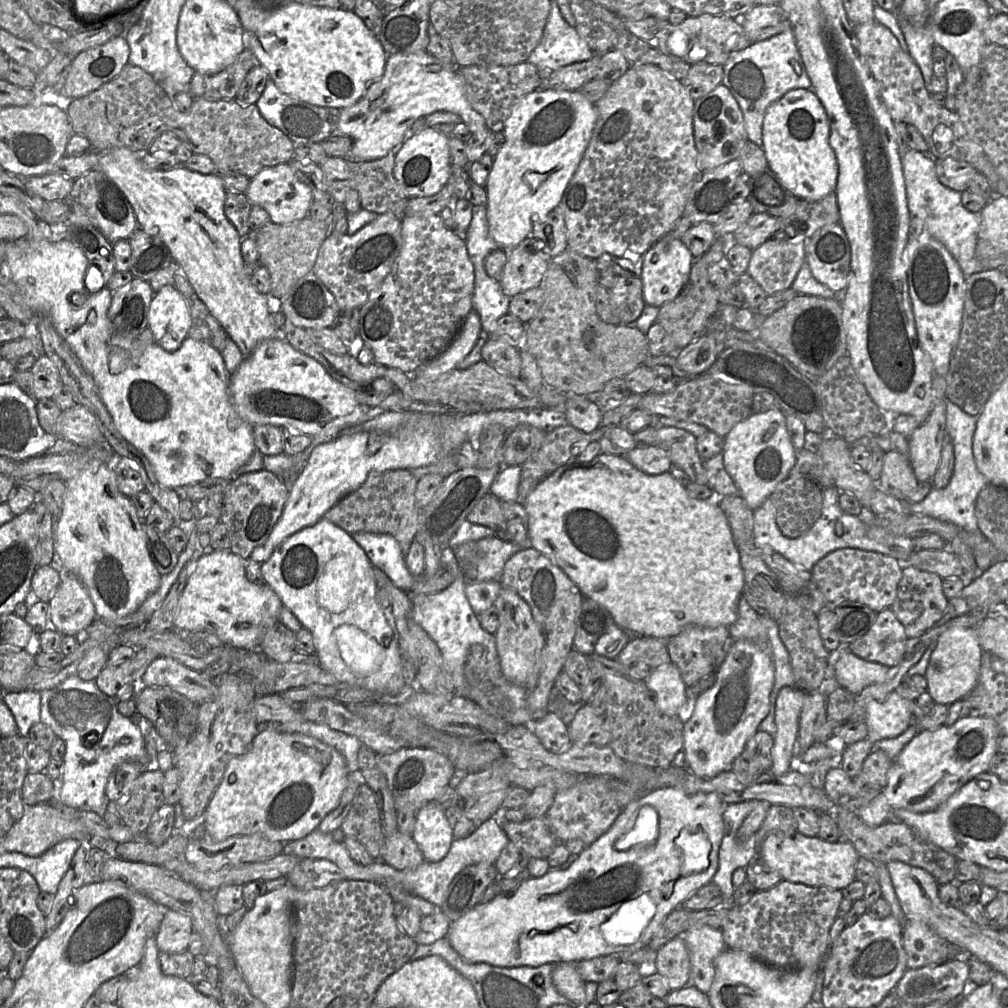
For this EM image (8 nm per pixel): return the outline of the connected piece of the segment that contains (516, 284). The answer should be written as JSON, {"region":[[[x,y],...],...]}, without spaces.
{"region":[[[527,237],[515,248],[508,250],[507,262],[499,283],[503,292],[510,298],[542,285],[552,258],[542,250],[533,251],[532,244],[533,238]]]}

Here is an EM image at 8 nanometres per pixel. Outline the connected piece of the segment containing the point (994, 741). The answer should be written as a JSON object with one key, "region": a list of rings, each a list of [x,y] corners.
{"region":[[[980,715],[962,718],[950,726],[942,725],[933,730],[919,732],[893,761],[886,774],[884,788],[868,804],[858,810],[859,817],[866,825],[876,827],[894,820],[893,813],[899,809],[914,813],[935,810],[967,782],[989,770],[990,762],[998,752],[1000,735],[996,723],[991,718]]]}

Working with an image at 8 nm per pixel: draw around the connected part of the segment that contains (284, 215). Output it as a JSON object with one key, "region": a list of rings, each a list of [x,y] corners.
{"region":[[[279,164],[260,171],[250,179],[246,197],[252,205],[262,207],[269,214],[270,222],[278,225],[304,219],[314,201],[311,189],[296,176],[289,164]]]}

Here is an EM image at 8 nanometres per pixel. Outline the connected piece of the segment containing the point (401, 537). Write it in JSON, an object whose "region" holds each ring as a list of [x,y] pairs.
{"region":[[[397,469],[373,473],[362,486],[327,511],[324,518],[350,534],[390,534],[399,542],[405,558],[419,530],[419,508],[415,497],[417,484],[418,479],[410,470]]]}

